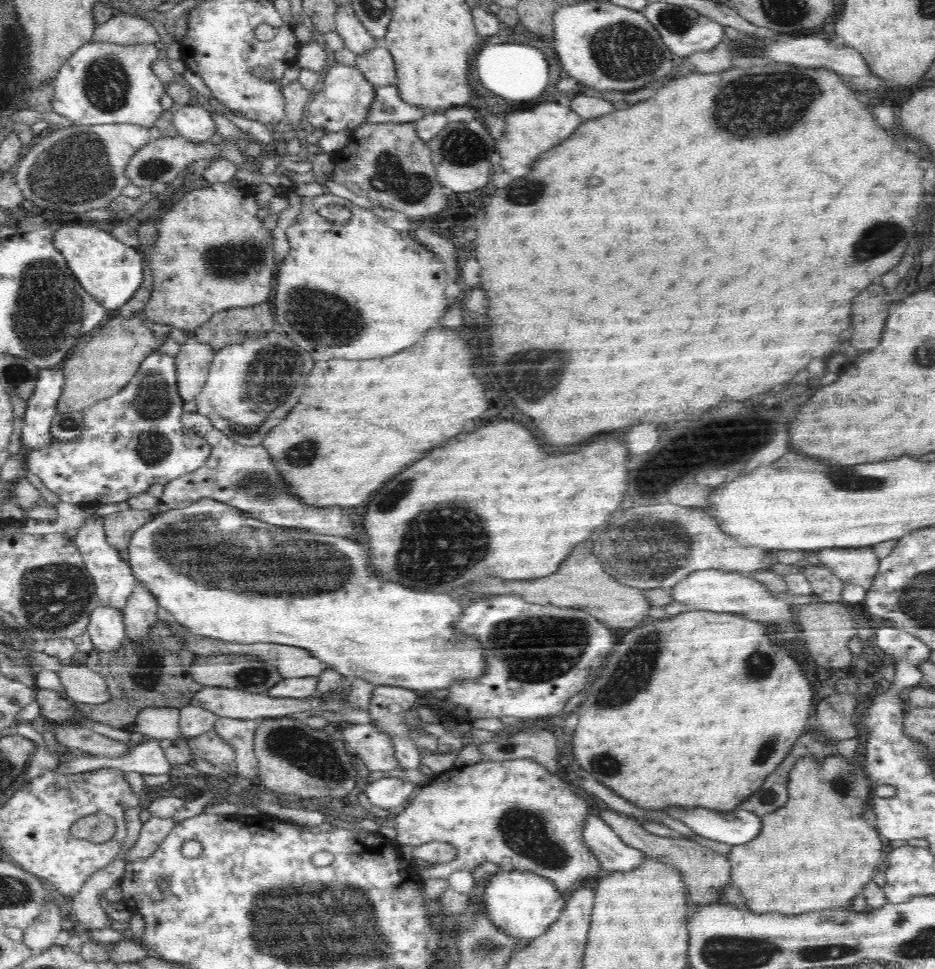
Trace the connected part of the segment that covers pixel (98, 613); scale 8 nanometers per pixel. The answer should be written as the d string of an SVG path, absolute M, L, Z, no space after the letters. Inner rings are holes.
M99 606L90 614L87 633L93 648L115 651L126 636L123 612L112 606Z

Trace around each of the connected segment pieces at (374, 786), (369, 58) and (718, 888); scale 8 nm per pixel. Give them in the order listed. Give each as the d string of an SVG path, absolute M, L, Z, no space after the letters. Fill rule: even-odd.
M382 777L367 784L365 793L370 802L380 809L401 806L412 797L415 785L397 777Z
M381 43L364 54L358 54L355 61L357 69L376 87L392 85L396 82L394 59L390 51Z
M603 808L598 817L612 827L625 844L642 849L647 858L661 860L664 864L670 864L670 867L674 867L676 871L680 871L691 905L707 905L723 899L722 888L731 879L731 864L727 855L721 855L708 847L692 842L692 840L654 836L644 830L636 820L609 808Z

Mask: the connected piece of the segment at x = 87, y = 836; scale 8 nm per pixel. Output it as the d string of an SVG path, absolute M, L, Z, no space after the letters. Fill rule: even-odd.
M101 813L86 816L71 827L71 835L74 838L88 840L95 844L110 842L115 834L116 821Z

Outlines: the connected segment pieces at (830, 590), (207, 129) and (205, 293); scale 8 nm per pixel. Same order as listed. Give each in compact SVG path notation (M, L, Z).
M810 563L804 567L802 576L806 578L805 583L811 587L816 600L822 600L825 604L844 602L842 589L845 581L832 574L829 566Z
M183 105L172 111L173 125L179 136L194 142L206 142L217 133L211 112L197 105Z
M232 181L211 183L204 188L194 189L161 216L157 224L155 245L147 254L153 290L142 311L148 321L178 328L192 335L216 312L260 304L273 295L272 280L279 269L274 255L274 237L264 229L258 217L254 194L246 188L234 186Z

